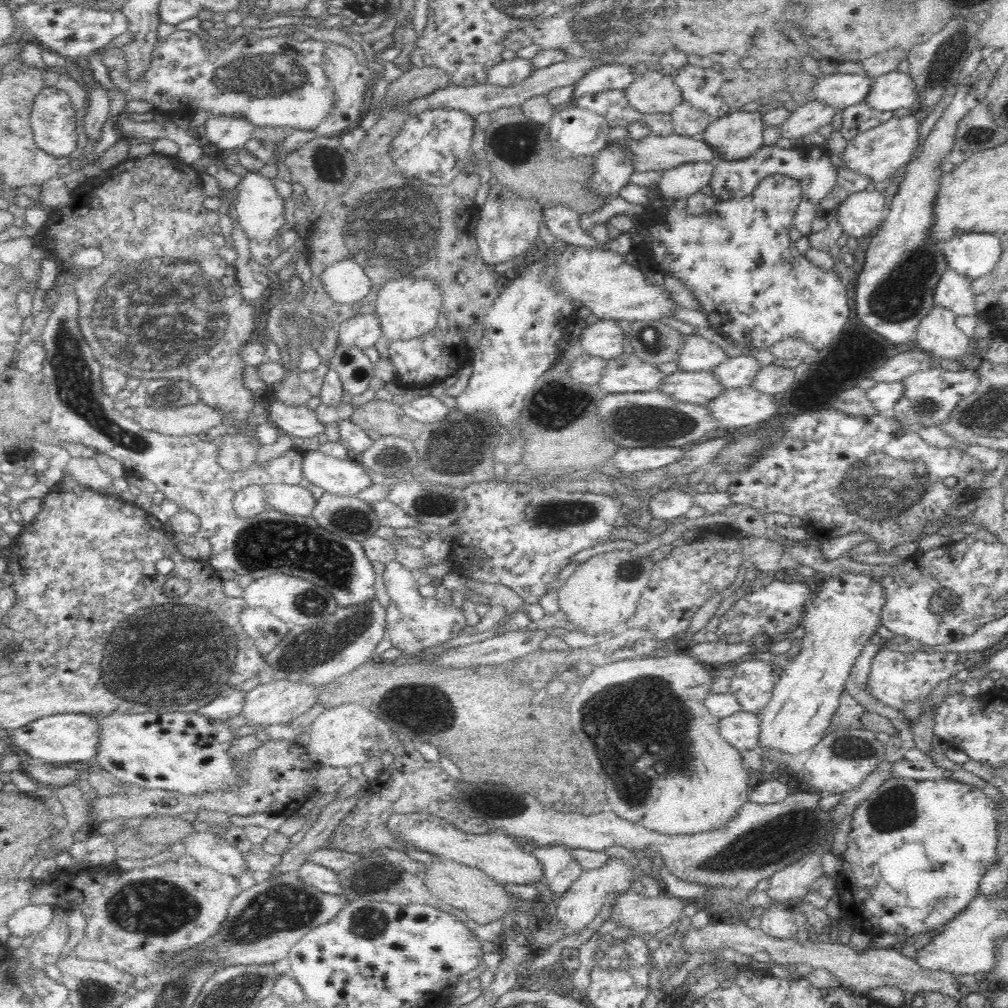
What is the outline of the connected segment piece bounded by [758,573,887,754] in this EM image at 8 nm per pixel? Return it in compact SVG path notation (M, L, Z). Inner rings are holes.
M844 573L841 576L822 578L819 590L803 608L800 624L805 627L801 640L801 651L793 661L784 664L784 674L776 682L766 708L759 713L760 734L758 750L772 748L798 754L812 750L824 738L826 728L832 723L833 716L840 706L842 691L851 668L860 656L864 645L870 640L878 640L876 630L881 624L881 610L887 602L885 588L880 581L875 581L862 574Z

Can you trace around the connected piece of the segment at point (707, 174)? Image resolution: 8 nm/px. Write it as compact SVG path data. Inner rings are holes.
M694 161L662 172L658 189L668 199L689 197L709 184L715 165L706 161Z

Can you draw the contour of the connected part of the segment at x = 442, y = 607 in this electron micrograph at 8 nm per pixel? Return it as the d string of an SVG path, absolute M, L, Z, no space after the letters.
M386 562L383 579L389 594L385 634L392 641L392 646L403 650L404 655L424 656L423 648L438 646L450 638L459 636L459 630L466 626L462 607L446 605L436 597L422 597L418 593L417 575L404 569L400 562Z

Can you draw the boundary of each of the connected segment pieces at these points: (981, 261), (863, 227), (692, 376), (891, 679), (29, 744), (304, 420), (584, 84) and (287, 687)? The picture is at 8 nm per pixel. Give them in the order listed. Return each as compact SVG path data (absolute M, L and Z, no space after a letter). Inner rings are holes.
M960 232L942 243L949 268L972 281L990 274L1002 254L1001 237L995 233Z
M871 187L850 194L838 204L837 219L843 232L856 239L873 234L887 217L889 208L882 191Z
M679 371L666 376L660 392L686 403L707 405L726 388L706 371Z
M883 647L872 659L866 684L871 695L879 702L900 711L912 702L925 699L941 680L954 678L957 672L966 670L969 666L983 667L986 657L983 650L962 653L940 653L934 650L903 653Z
M66 713L43 716L26 726L14 729L8 742L22 748L29 758L39 759L49 764L62 762L94 761L99 741L99 724L97 717L84 713Z
M271 397L268 405L269 424L281 428L291 438L312 438L326 432L316 413L306 405L288 406Z
M618 63L596 65L575 82L572 99L580 99L588 94L608 90L622 91L628 88L638 76L634 73L633 67Z
M274 680L270 683L260 683L247 692L241 715L246 718L246 724L250 726L287 724L316 704L322 688L322 686L310 686L309 684L301 684L301 682L292 682L291 680Z

